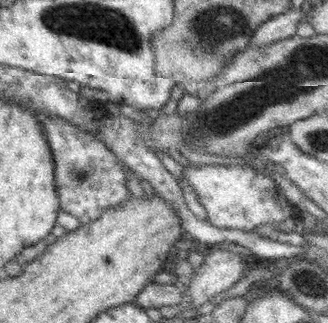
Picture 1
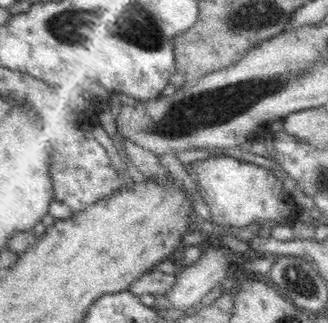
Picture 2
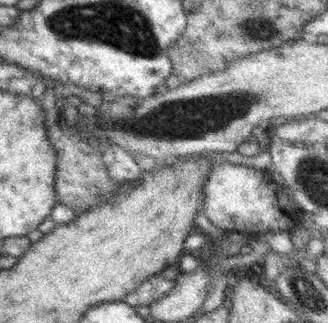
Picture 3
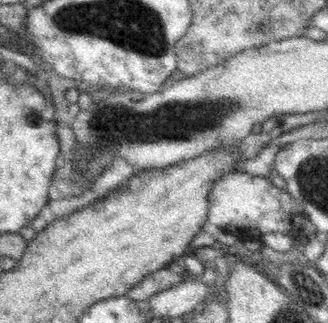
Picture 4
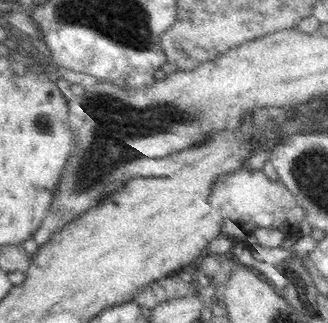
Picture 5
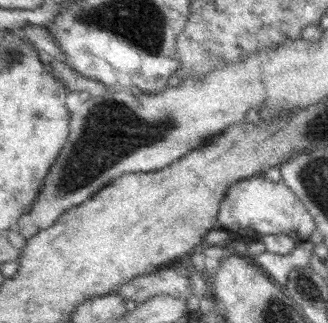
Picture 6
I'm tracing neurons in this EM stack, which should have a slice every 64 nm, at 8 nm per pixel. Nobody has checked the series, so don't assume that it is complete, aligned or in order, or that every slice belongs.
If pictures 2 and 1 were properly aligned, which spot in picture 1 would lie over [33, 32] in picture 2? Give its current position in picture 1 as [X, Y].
[24, 25]

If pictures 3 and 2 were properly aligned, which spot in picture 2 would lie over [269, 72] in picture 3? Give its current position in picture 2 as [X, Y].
[276, 60]

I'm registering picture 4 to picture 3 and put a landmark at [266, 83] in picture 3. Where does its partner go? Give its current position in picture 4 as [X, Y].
[267, 81]

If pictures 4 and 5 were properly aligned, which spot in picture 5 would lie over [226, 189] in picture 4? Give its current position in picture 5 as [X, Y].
[223, 181]

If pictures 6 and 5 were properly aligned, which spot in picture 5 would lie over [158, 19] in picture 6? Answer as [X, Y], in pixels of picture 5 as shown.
[141, 13]

